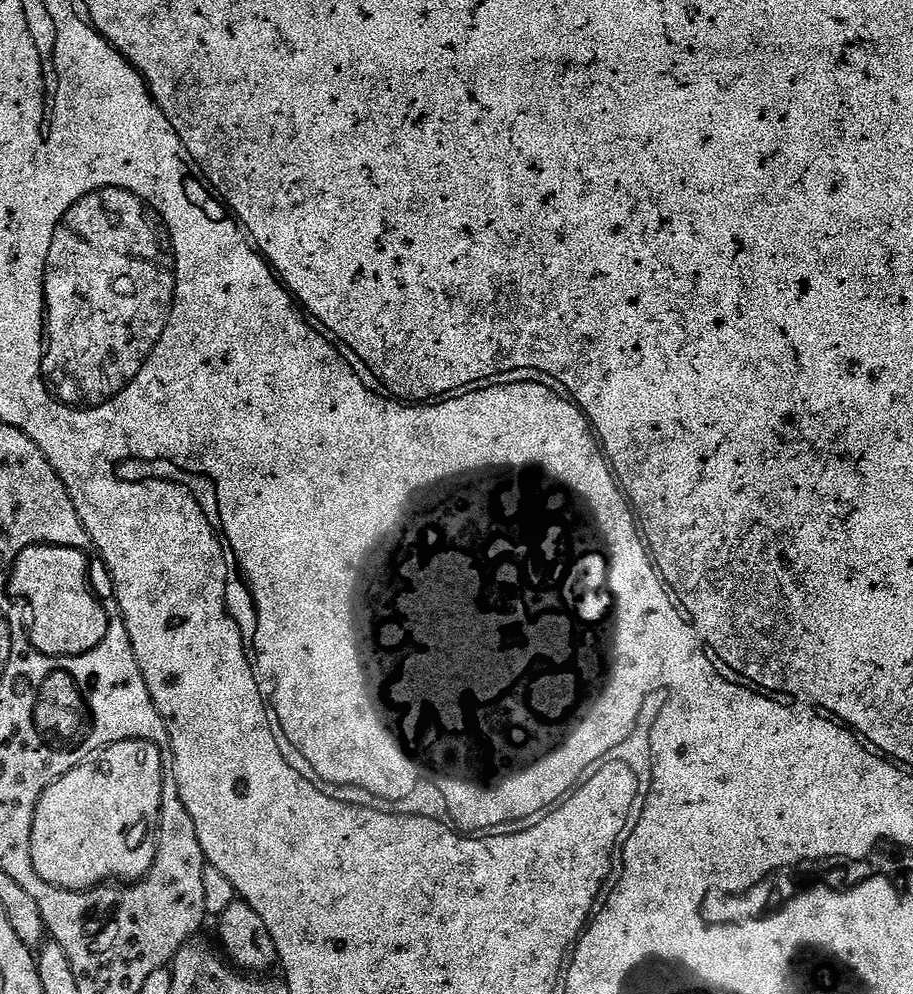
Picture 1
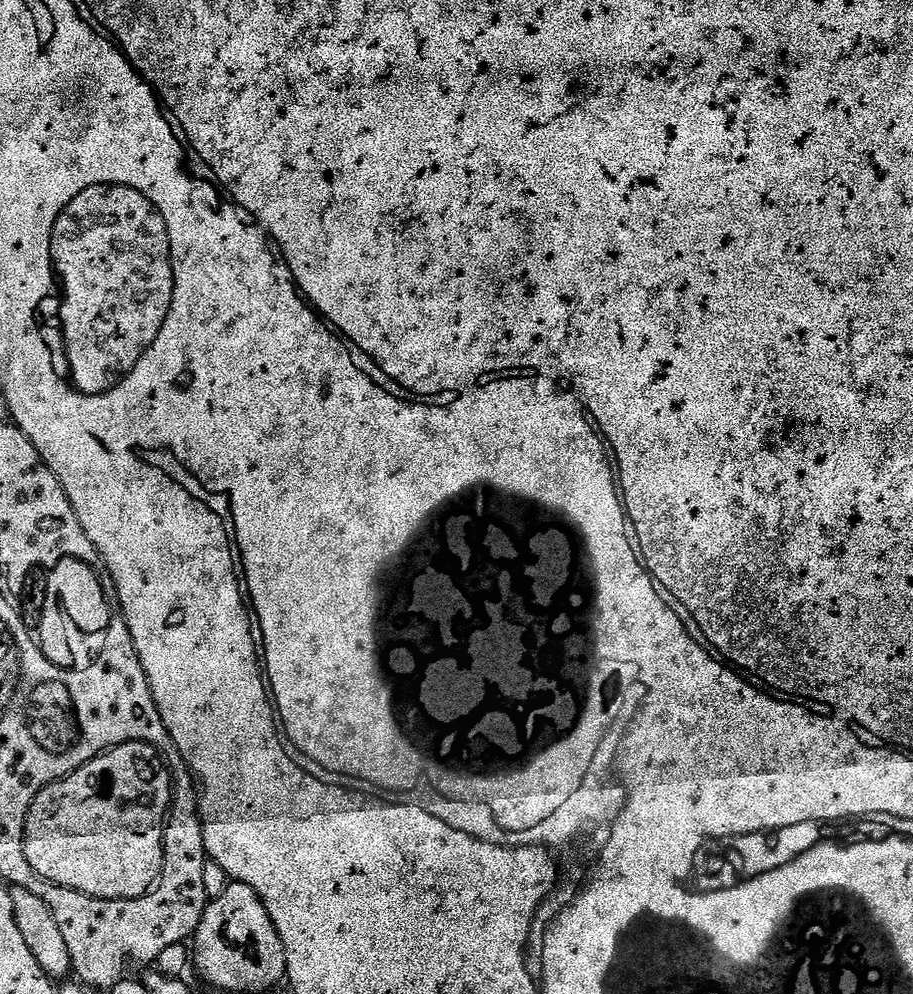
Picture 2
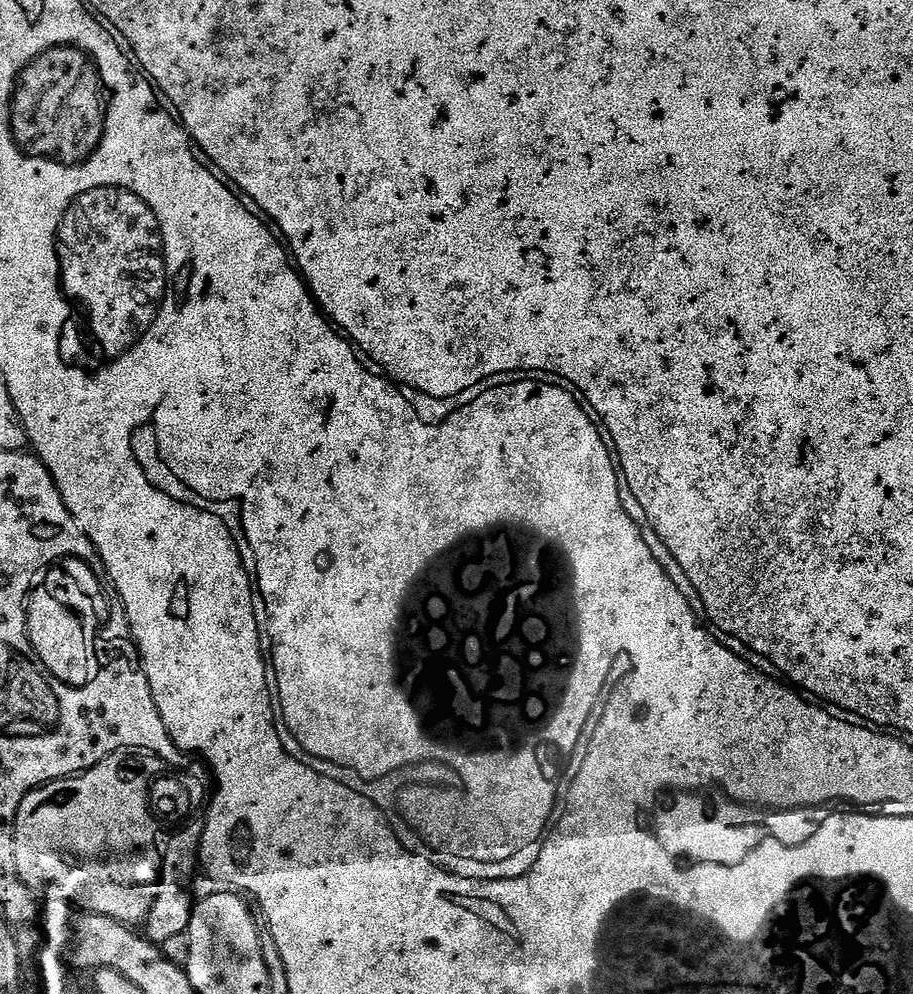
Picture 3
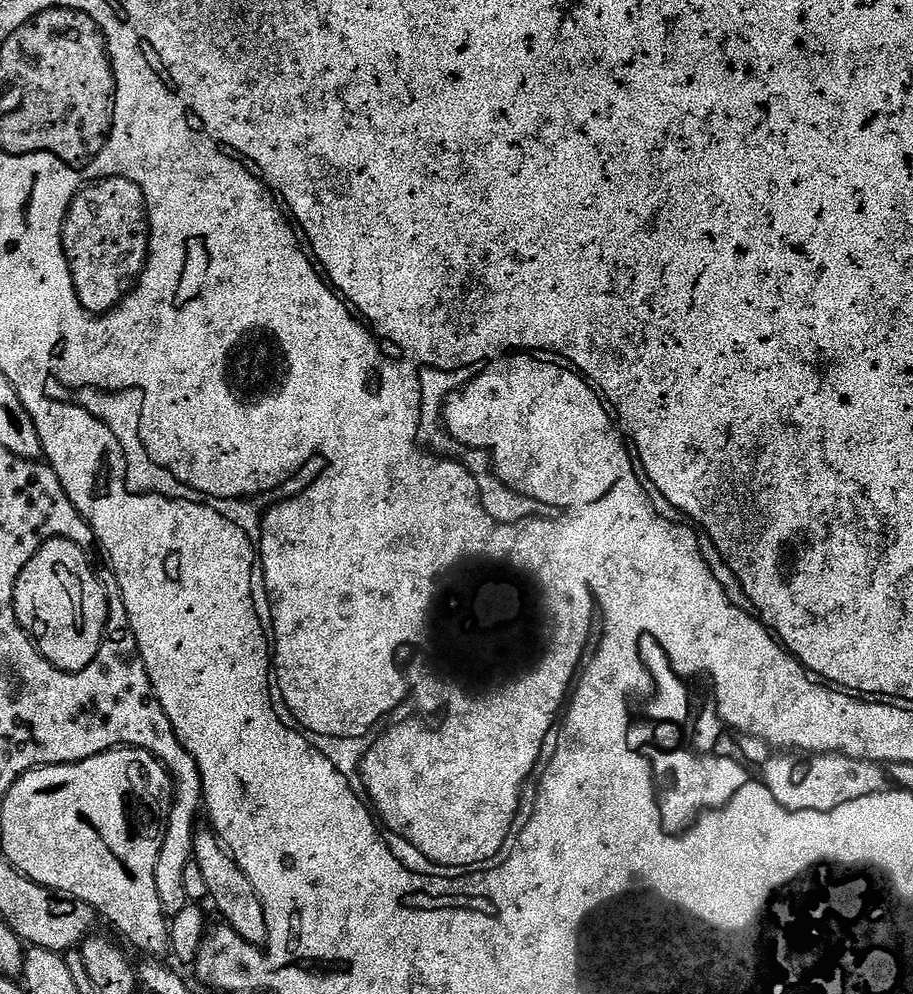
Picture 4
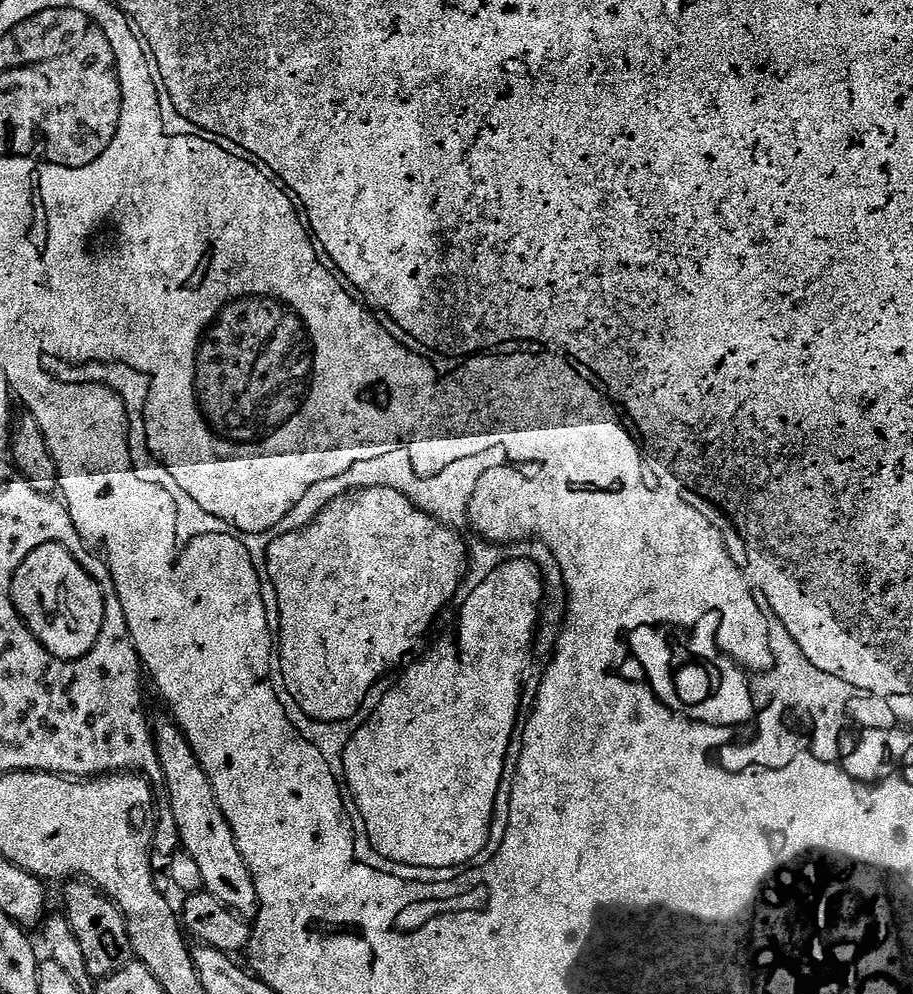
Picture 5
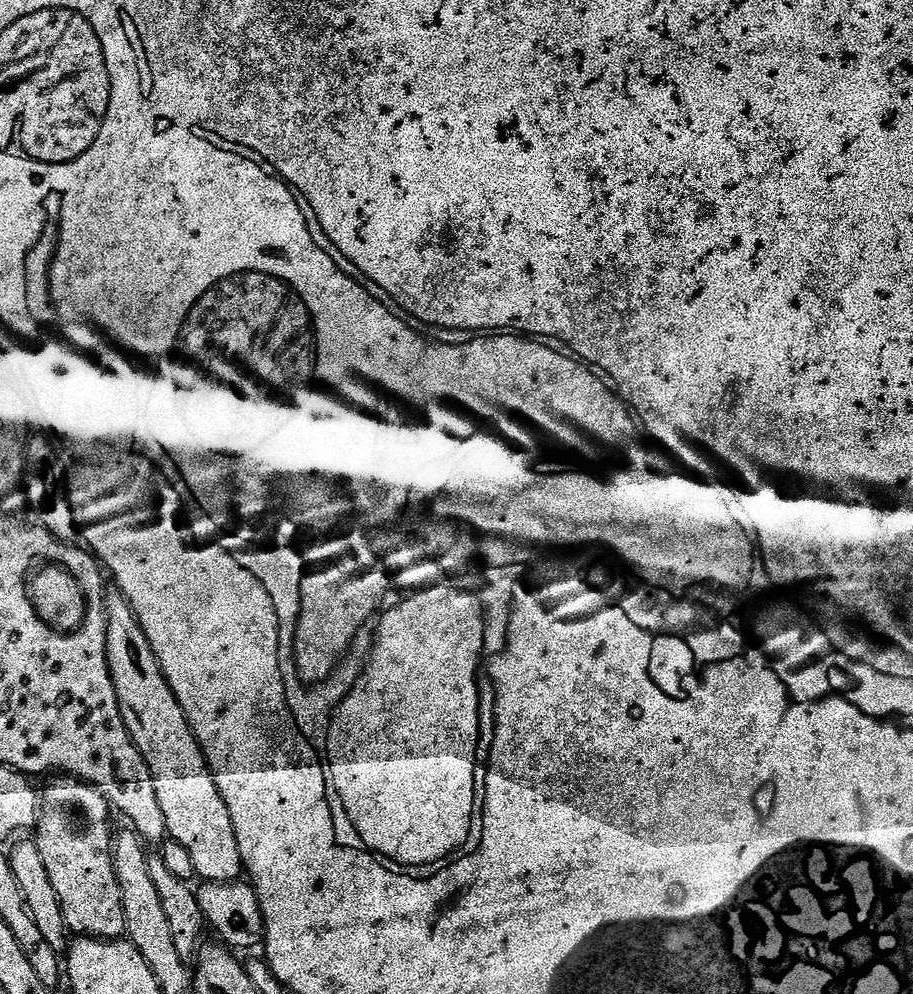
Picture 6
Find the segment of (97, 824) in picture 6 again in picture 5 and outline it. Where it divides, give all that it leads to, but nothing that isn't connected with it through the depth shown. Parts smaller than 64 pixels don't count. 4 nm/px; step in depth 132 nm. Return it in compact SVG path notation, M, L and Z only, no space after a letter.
M76 878L64 892L64 900L68 903L66 915L74 930L74 938L82 942L82 954L86 954L88 972L93 978L110 976L120 971L133 959L132 939L128 933L128 922L124 919L115 902L101 894L91 883Z

